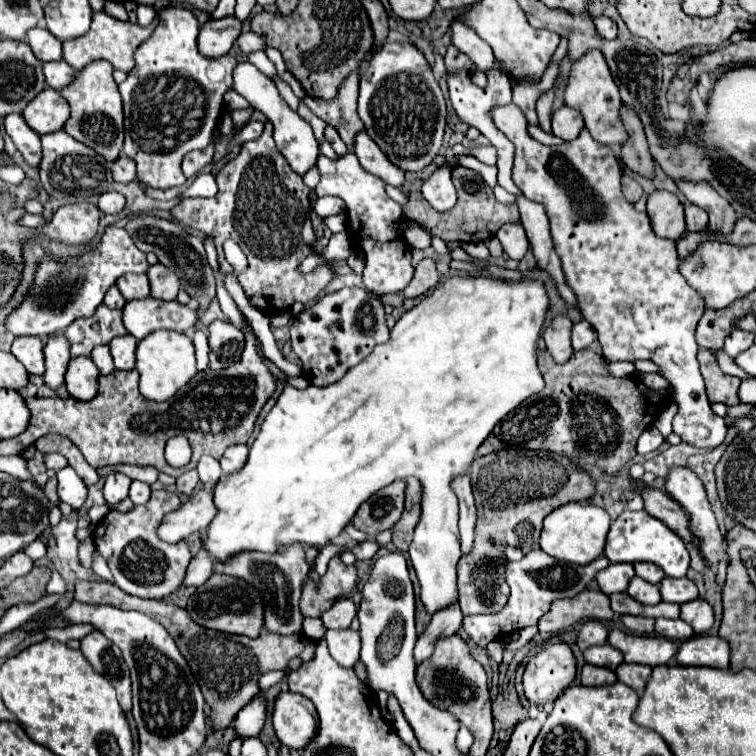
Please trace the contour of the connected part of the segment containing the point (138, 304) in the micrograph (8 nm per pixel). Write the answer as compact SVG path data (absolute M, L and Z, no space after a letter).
M152 296L126 302L124 326L136 338L152 334L154 330L178 330L188 332L198 322L198 314L180 302L164 302Z

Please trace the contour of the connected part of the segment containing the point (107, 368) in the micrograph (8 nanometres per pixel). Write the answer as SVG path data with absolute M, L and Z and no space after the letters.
M96 346L96 348L92 350L92 356L90 356L90 358L92 358L94 364L98 366L100 374L110 374L110 372L114 372L114 362L112 362L110 348L108 348L108 346Z

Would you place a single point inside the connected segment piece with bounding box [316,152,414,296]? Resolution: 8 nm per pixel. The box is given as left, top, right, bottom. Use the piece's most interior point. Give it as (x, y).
(373, 215)

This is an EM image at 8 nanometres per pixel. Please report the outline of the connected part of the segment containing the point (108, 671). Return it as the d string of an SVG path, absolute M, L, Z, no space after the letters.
M90 632L80 640L80 650L86 656L86 660L92 664L92 668L102 674L118 692L118 702L124 712L130 712L130 672L128 666L122 660L120 650L106 640L100 632Z

